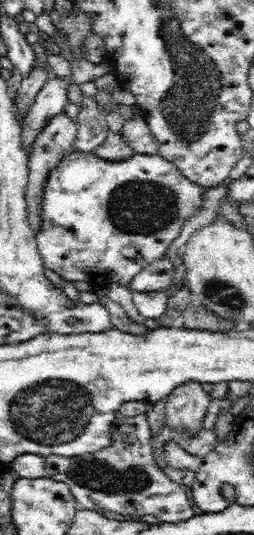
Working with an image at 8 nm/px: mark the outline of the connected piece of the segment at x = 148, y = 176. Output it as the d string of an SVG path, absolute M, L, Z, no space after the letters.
M72 151L65 158L62 158L57 166L49 172L48 178L45 179L45 186L41 188L41 202L37 214L39 218L39 229L36 233L36 240L40 256L45 268L54 270L56 274L61 275L61 278L65 280L83 280L91 284L92 290L100 290L100 288L109 286L110 282L117 282L122 286L129 286L132 282L132 278L138 274L141 270L144 270L151 262L158 260L165 256L165 252L180 236L180 230L184 226L184 222L196 214L196 210L202 207L202 194L207 190L206 187L192 182L186 178L180 169L173 163L159 156L159 154L139 154L135 153L129 160L120 162L110 162L98 157L94 153Z

